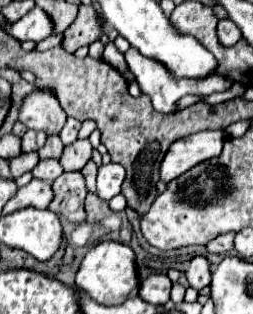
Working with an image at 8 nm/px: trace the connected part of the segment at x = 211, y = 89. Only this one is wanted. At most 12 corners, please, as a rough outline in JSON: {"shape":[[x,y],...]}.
{"shape":[[125,51],[141,91],[159,113],[173,113],[183,95],[227,91],[233,81],[211,75],[173,77],[161,61]]}

